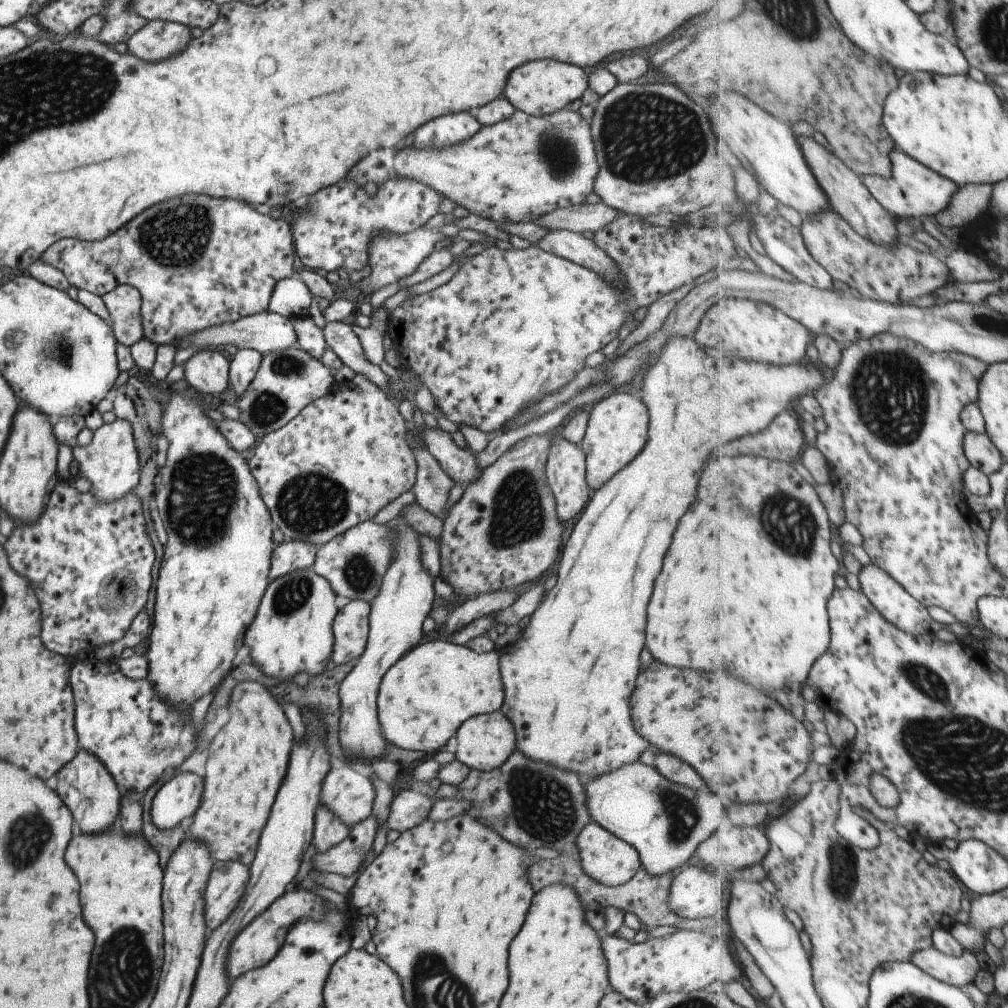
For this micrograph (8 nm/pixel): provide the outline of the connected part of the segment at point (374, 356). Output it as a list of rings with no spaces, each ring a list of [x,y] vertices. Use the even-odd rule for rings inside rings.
[[[383,306],[373,314],[370,318],[370,326],[367,328],[359,327],[352,322],[349,324],[353,334],[357,336],[359,344],[363,350],[363,356],[367,358],[367,362],[379,365],[383,360],[383,346],[381,346],[381,339],[383,332],[386,332],[386,324],[388,321],[387,312]]]

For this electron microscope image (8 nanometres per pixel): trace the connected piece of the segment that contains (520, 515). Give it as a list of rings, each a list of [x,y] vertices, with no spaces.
[[[538,434],[538,435],[529,435],[525,438],[521,438],[519,442],[511,444],[493,462],[484,468],[481,472],[481,476],[477,480],[473,480],[471,484],[465,484],[462,497],[449,508],[449,512],[444,514],[442,517],[443,528],[441,528],[441,536],[439,536],[439,568],[440,568],[440,577],[449,584],[451,590],[453,589],[460,596],[471,597],[479,596],[479,594],[487,594],[491,592],[497,592],[497,590],[503,590],[503,588],[513,589],[523,582],[533,583],[535,580],[539,581],[541,574],[555,562],[559,549],[562,548],[560,544],[561,536],[561,524],[557,520],[557,514],[555,512],[555,500],[553,498],[552,492],[549,490],[548,484],[546,483],[544,464],[547,460],[547,450],[549,450],[549,444],[551,444],[551,435],[547,434]]]

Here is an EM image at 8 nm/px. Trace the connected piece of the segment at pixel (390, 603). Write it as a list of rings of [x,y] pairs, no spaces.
[[[397,515],[389,522],[395,538],[391,542],[391,564],[387,566],[379,592],[370,602],[368,636],[361,656],[352,664],[346,677],[340,682],[339,722],[337,740],[347,760],[355,760],[363,774],[368,775],[371,766],[383,758],[387,741],[380,731],[376,715],[376,696],[379,682],[391,664],[395,664],[405,652],[414,648],[421,638],[421,626],[429,610],[435,604],[432,578],[421,566],[419,532],[415,532],[403,518]]]

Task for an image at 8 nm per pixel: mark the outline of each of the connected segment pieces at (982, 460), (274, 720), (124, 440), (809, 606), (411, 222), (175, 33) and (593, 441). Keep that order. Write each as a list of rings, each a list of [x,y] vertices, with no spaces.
[[[968,432],[966,434],[966,456],[971,465],[984,472],[987,476],[999,472],[1005,466],[1004,456],[995,446],[994,440],[985,434],[977,432]]]
[[[255,680],[243,681],[235,684],[227,699],[229,720],[219,729],[217,735],[211,738],[211,744],[207,746],[205,774],[202,776],[202,799],[199,808],[192,814],[189,826],[191,834],[187,837],[203,842],[215,861],[235,860],[248,867],[253,860],[259,836],[267,822],[279,784],[285,776],[293,736],[271,688],[265,688]]]
[[[115,418],[111,423],[102,424],[92,432],[92,438],[86,446],[76,446],[73,452],[73,474],[87,478],[90,492],[97,500],[109,504],[123,498],[135,488],[139,480],[139,464],[133,442],[131,424],[123,418]]]
[[[709,456],[701,468],[701,474],[699,474],[699,482],[697,482],[697,496],[695,496],[695,502],[689,506],[689,510],[685,512],[685,516],[681,518],[681,522],[677,524],[675,532],[673,532],[673,538],[671,538],[671,544],[667,548],[667,554],[663,558],[663,566],[661,566],[661,572],[659,576],[655,578],[653,582],[653,592],[651,592],[651,598],[649,598],[649,604],[647,604],[647,628],[645,628],[645,648],[649,650],[649,654],[661,662],[661,664],[667,664],[667,666],[675,666],[675,668],[689,668],[689,670],[701,670],[701,672],[731,672],[733,676],[739,676],[741,680],[749,682],[749,684],[755,684],[755,688],[771,694],[771,696],[777,696],[779,704],[783,704],[783,708],[791,710],[795,714],[797,720],[803,720],[808,724],[805,719],[805,698],[803,698],[803,686],[808,682],[810,672],[814,668],[814,664],[818,662],[827,650],[829,650],[832,641],[832,632],[830,625],[830,600],[831,596],[837,589],[836,576],[841,570],[841,562],[835,558],[835,554],[831,552],[831,539],[833,539],[833,528],[831,528],[829,522],[829,514],[827,514],[826,505],[823,506],[821,498],[819,498],[818,489],[815,490],[809,482],[805,481],[805,478],[793,468],[793,466],[783,460],[769,460],[769,458],[757,458],[757,456]]]
[[[389,178],[375,189],[375,194],[369,196],[353,180],[343,180],[322,188],[306,198],[307,202],[301,204],[301,208],[291,216],[291,222],[289,222],[294,251],[303,267],[308,267],[310,270],[337,272],[343,279],[348,273],[357,273],[367,264],[369,244],[379,232],[405,234],[405,232],[419,229],[429,218],[433,218],[439,212],[439,202],[444,199],[433,188],[409,178]]]
[[[150,20],[145,21],[124,43],[127,52],[141,60],[159,60],[173,52],[179,52],[189,40],[189,27],[181,23]]]
[[[614,390],[595,402],[588,413],[586,430],[579,444],[584,454],[585,482],[590,490],[597,490],[615,472],[639,454],[647,440],[649,412],[642,401],[625,390]]]

